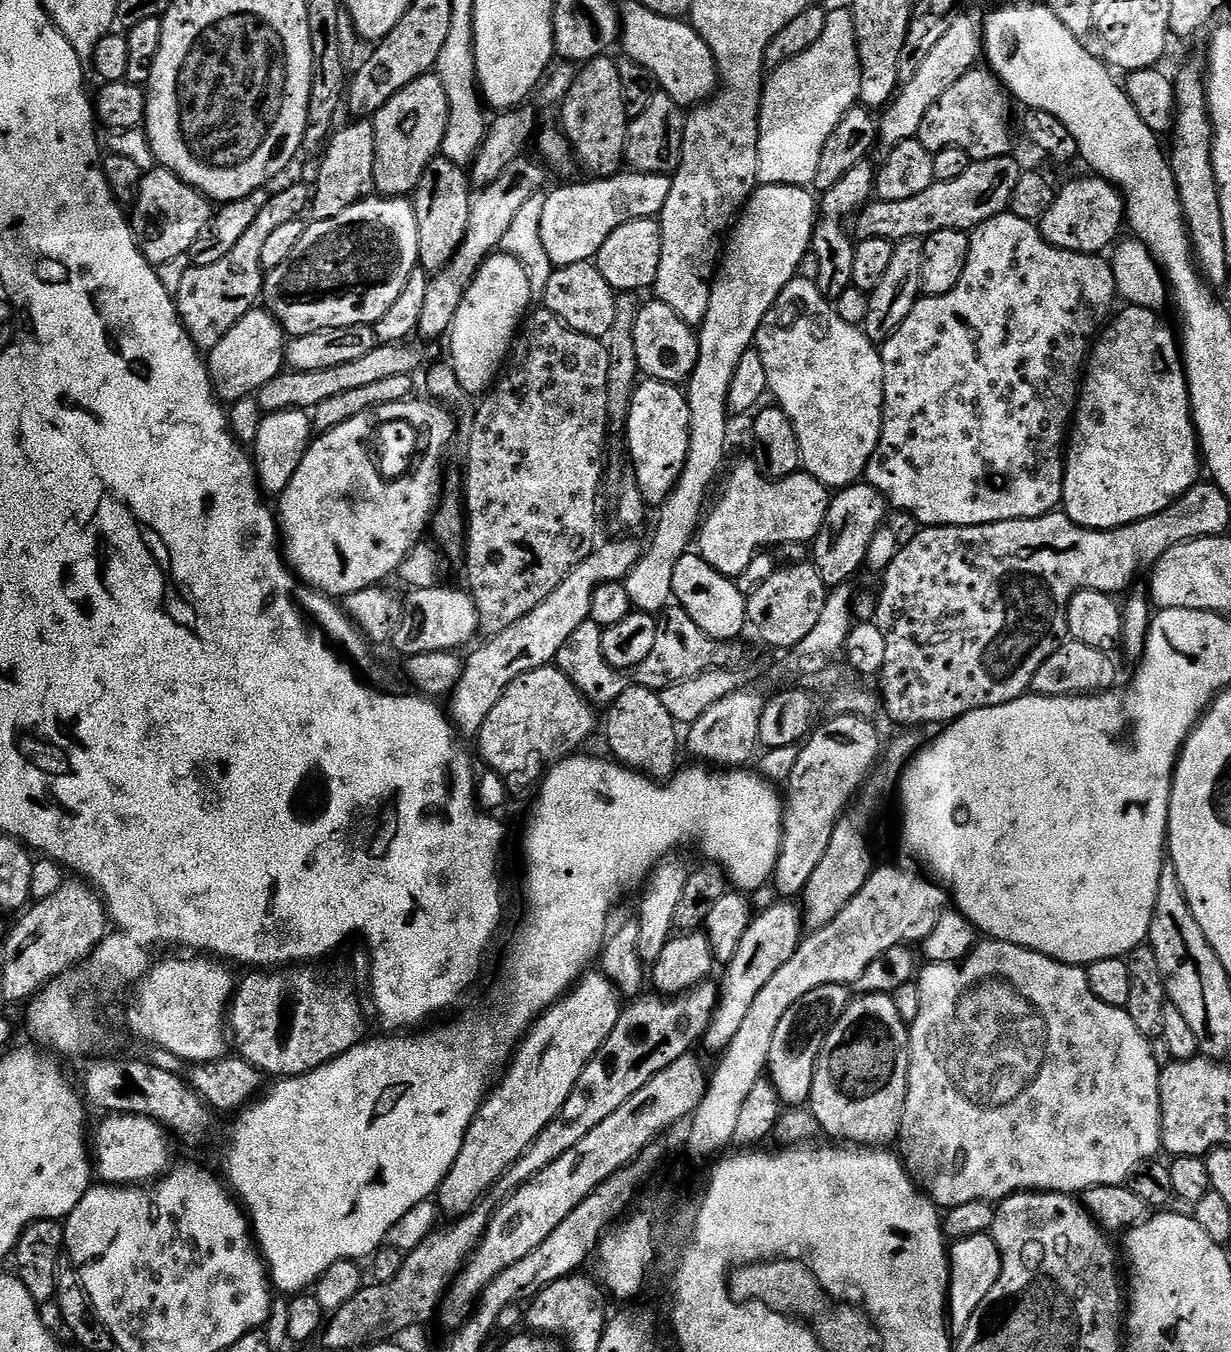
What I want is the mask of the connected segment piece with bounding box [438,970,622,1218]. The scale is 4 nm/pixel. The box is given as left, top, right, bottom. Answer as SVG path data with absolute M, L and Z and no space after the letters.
M585 971L584 975L556 1003L550 1005L547 1012L535 1021L531 1028L527 1029L523 1037L524 1045L517 1052L515 1049L514 1059L507 1065L502 1079L491 1089L490 1095L480 1106L480 1113L472 1119L472 1124L464 1135L462 1150L454 1166L448 1171L447 1178L440 1183L438 1204L447 1215L449 1212L449 1217L464 1216L485 1199L506 1169L514 1162L518 1162L518 1158L522 1158L522 1154L538 1138L538 1134L542 1134L542 1130L546 1130L546 1126L556 1120L562 1106L566 1104L566 1098L574 1090L578 1078L582 1078L582 1070L594 1058L596 1051L604 1045L606 1038L610 1038L610 1030L618 1026L622 997L603 971L592 971Z

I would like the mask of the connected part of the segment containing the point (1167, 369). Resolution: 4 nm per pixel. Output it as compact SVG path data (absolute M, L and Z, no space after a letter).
M1125 307L1125 312L1120 317L1117 315L1099 333L1098 339L1090 349L1090 355L1086 361L1086 371L1082 376L1082 383L1078 393L1078 403L1074 413L1074 419L1070 425L1070 435L1066 440L1066 459L1064 461L1064 495L1062 499L1062 511L1073 522L1084 528L1121 528L1127 524L1138 522L1142 518L1150 518L1170 506L1176 500L1197 483L1196 476L1202 472L1202 453L1198 443L1196 428L1192 424L1192 407L1188 401L1188 383L1184 377L1184 361L1178 336L1159 320L1157 313L1150 308Z

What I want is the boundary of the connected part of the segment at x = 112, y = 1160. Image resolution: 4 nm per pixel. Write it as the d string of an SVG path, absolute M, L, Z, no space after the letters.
M118 1116L104 1118L94 1136L94 1172L105 1184L121 1186L144 1186L169 1171L168 1144L164 1141L165 1129L153 1120L141 1116Z

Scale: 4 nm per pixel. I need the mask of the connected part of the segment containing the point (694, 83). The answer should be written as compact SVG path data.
M632 2L622 8L618 40L624 43L623 55L641 64L653 81L681 106L695 106L711 97L718 87L716 59L710 46L696 33L691 23L680 18L659 16L646 6Z

